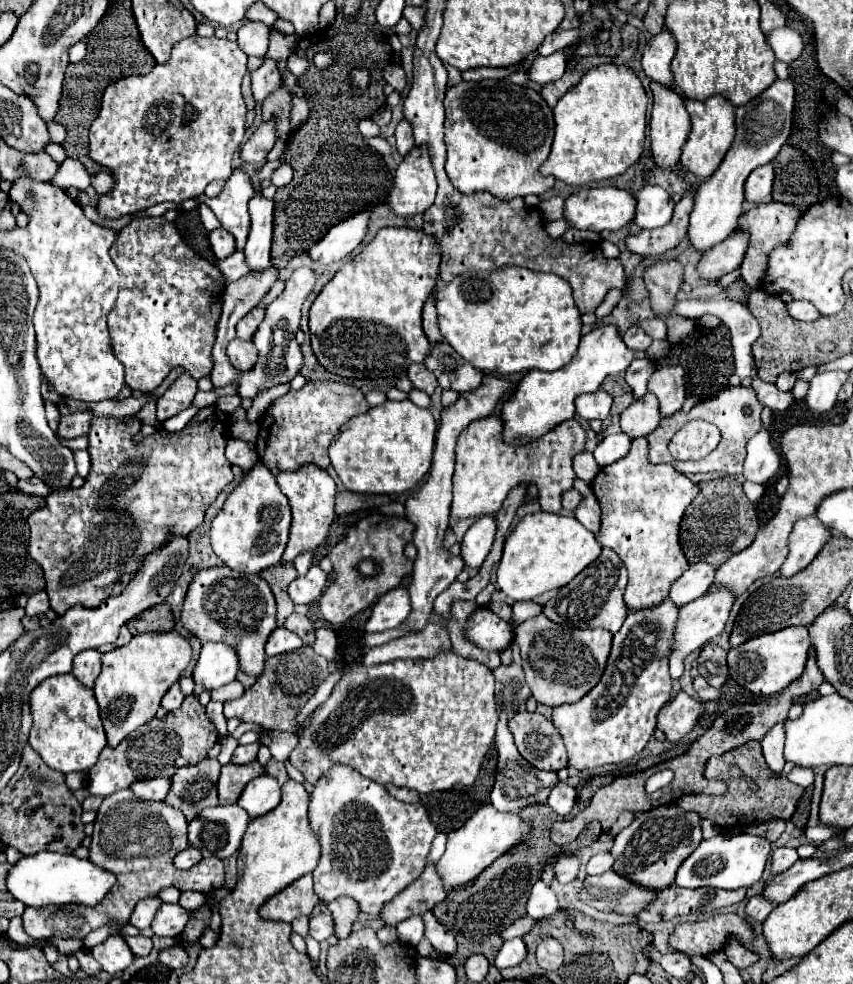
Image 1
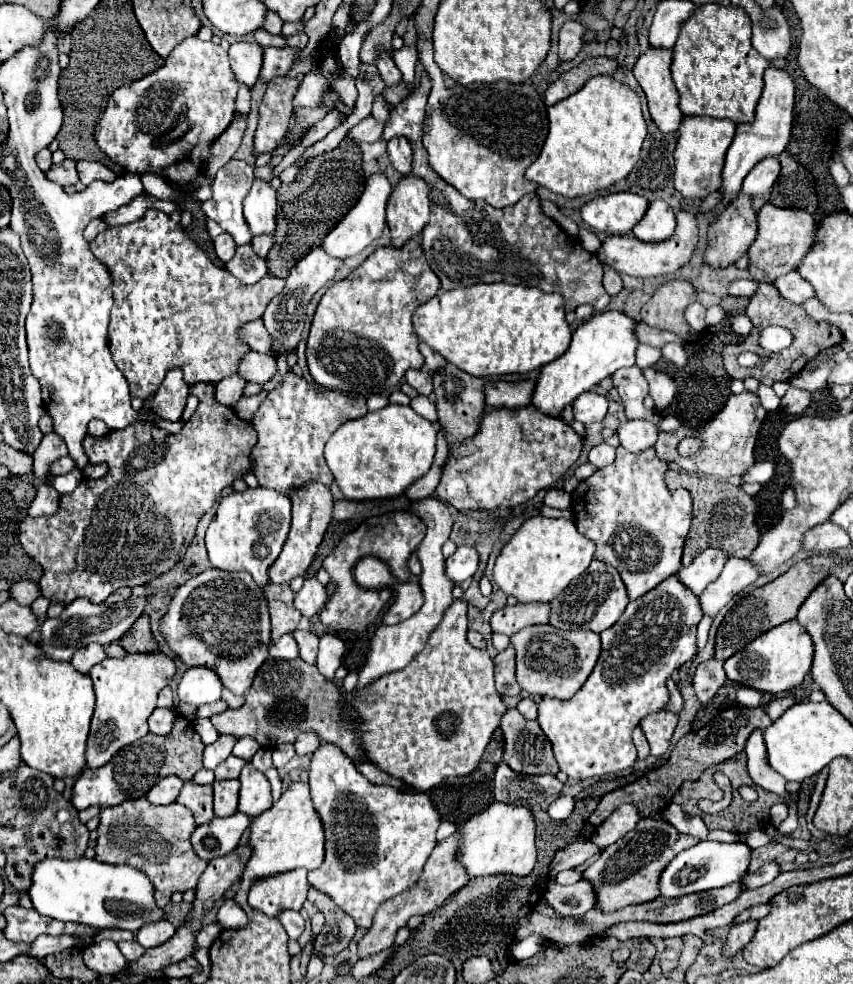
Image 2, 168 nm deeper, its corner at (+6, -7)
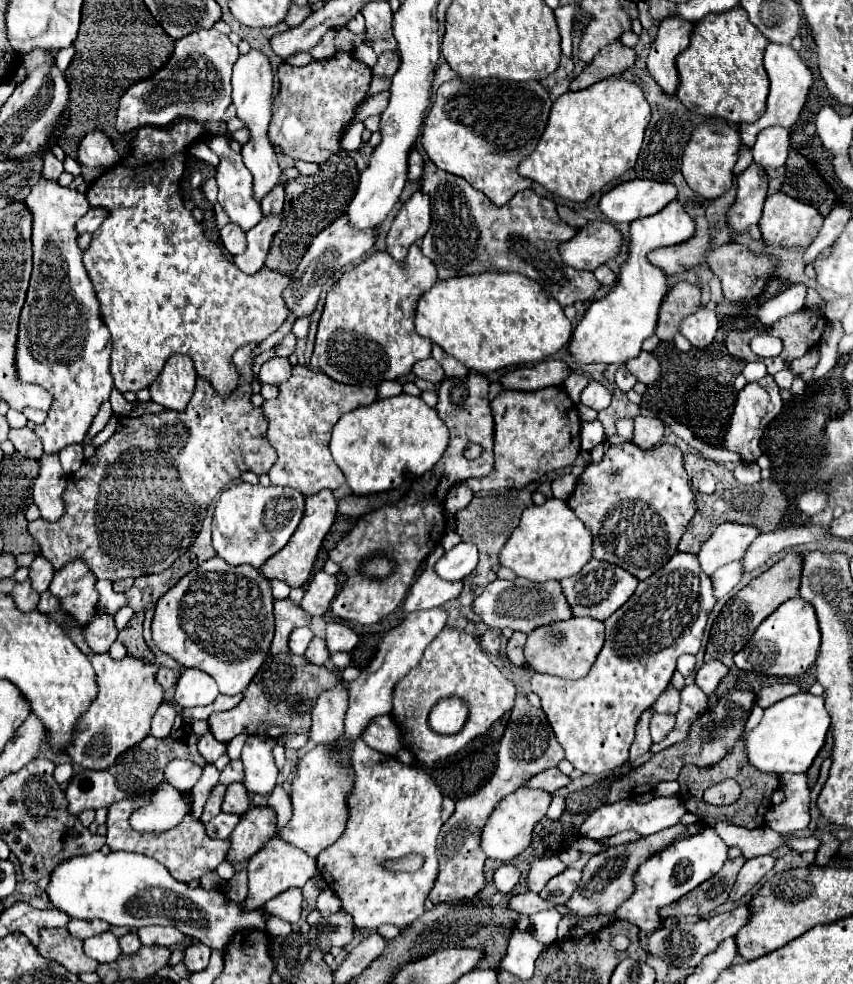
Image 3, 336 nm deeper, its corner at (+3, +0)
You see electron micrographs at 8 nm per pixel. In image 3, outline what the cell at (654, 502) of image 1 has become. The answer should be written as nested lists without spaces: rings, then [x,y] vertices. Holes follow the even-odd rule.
[[[629,441],[607,447],[599,463],[587,463],[567,503],[593,533],[593,559],[617,563],[641,581],[663,567],[663,563],[677,553],[679,539],[687,529],[691,517],[695,515],[695,493],[683,467],[683,455],[679,447],[669,443],[657,445],[647,451]]]

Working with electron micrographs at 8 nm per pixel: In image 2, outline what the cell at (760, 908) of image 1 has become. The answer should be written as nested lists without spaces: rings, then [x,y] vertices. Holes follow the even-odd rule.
[[[746,920],[742,924],[734,924],[728,934],[728,944],[724,946],[726,956],[734,956],[738,950],[742,950],[754,936],[758,926],[758,920]]]

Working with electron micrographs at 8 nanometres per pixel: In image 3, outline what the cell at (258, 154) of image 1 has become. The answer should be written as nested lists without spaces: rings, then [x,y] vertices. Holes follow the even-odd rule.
[[[337,51],[331,59],[315,59],[305,67],[293,67],[293,65],[279,65],[279,93],[273,101],[273,119],[269,125],[269,141],[283,149],[293,159],[301,161],[315,161],[315,163],[325,163],[331,155],[341,151],[341,133],[345,131],[345,125],[351,123],[355,117],[355,111],[363,103],[369,85],[371,85],[373,71],[355,59],[353,51]]]

